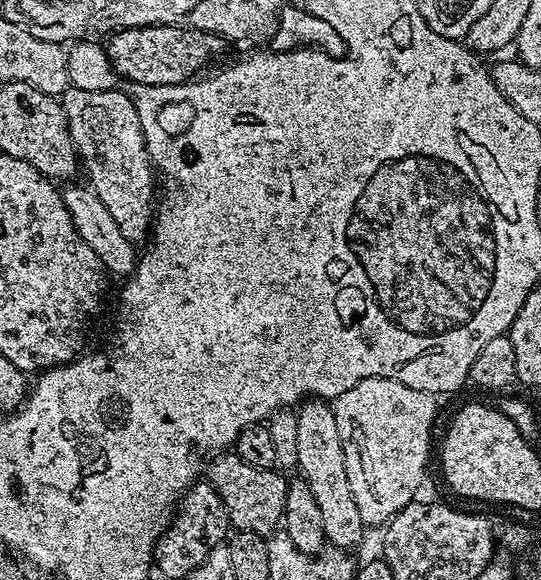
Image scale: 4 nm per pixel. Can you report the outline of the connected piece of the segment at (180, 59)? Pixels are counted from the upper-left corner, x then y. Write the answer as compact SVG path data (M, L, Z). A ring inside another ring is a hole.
M129 26L115 31L116 34L106 42L109 59L125 83L137 82L137 87L173 86L193 81L201 73L200 70L215 54L220 54L226 47L225 39L216 34L207 34L201 30L191 30L181 26Z

